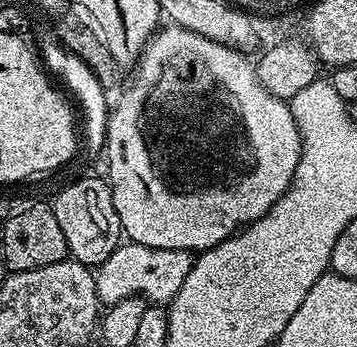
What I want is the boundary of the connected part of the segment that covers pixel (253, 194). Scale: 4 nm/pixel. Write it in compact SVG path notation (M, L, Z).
M172 24L158 29L145 45L145 51L132 67L133 79L124 83L123 89L116 95L115 105L109 111L109 127L105 133L104 157L109 157L108 181L111 183L115 212L119 212L119 220L124 237L130 243L146 245L147 248L175 248L200 252L212 248L209 243L209 118L221 118L221 242L227 240L238 230L244 230L250 222L259 220L271 207L283 197L287 188L293 183L297 165L301 156L301 132L290 110L290 103L277 98L261 82L257 75L256 65L244 53L230 45L217 43L207 36L199 36L199 32L191 32L182 26Z

